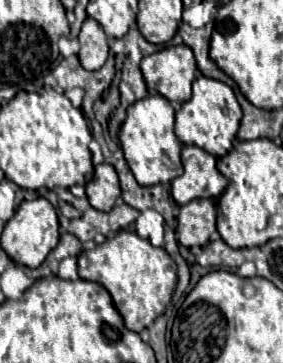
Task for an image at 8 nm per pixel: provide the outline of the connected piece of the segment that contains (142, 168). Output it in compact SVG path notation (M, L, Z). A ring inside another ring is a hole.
M149 94L147 98L141 98L133 106L129 106L127 120L121 126L121 148L135 180L141 186L169 184L173 178L181 176L181 142L177 140L173 128L175 108L163 96ZM163 156L167 156L167 159L163 159Z

